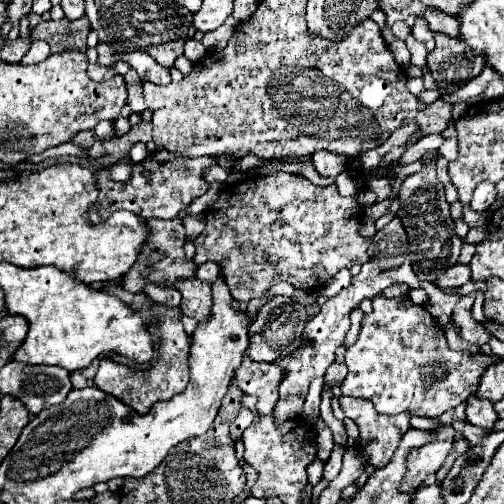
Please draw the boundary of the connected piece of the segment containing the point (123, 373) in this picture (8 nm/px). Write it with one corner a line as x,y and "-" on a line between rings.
154,304
152,310
154,310
154,314
158,318
156,334
160,336
160,356
152,364
152,368
148,368
144,372
138,372
138,370
132,370
128,366
116,364
110,358
102,358
100,366
98,366
98,372
96,372
96,378
94,378
94,384
102,392
118,398
120,402
124,402
126,406
130,406
138,414
148,414
148,410
156,402
170,400
172,396
184,392
186,386
188,386
188,382
190,382
190,372
188,372
190,338
184,332
184,326
180,322
180,314
182,314
180,308
168,308
164,304

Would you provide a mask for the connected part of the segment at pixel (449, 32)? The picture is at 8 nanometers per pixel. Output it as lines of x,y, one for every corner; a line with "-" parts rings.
428,10
428,16
424,16
430,24
430,30
432,32
440,32
440,34
446,34
450,38
462,38
460,36
460,20
440,12
440,10

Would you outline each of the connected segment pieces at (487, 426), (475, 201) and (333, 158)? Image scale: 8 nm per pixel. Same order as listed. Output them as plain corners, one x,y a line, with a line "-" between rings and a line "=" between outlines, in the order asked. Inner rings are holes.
470,396
466,404
466,420
474,426
484,428
486,432
492,432
498,420
498,412
494,410
494,406
488,404
488,400
480,400
478,396
=
480,182
480,184
476,186
474,198
472,198
472,202
470,202
470,208
474,208
476,212
484,212
484,210
488,210
488,208
496,202
496,196
498,196
496,184
=
320,150
312,158
314,158
314,168
320,176
338,176
340,172
346,170
348,162
348,158
344,158
342,154
332,154
328,150

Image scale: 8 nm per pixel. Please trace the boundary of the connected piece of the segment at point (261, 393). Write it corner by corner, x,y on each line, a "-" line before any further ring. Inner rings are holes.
246,356
236,370
238,388
244,390
244,394
254,394
258,398
260,414
270,414
278,404
278,386
282,378
284,370
278,364
254,362
250,356

